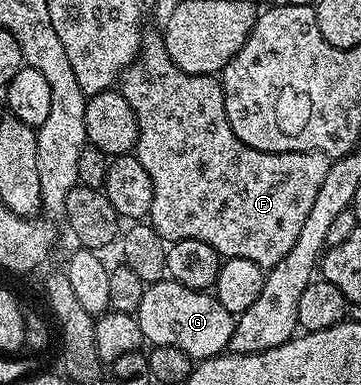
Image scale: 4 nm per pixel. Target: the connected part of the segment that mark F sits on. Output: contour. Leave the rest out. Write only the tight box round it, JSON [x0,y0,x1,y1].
[121,31,332,271]

